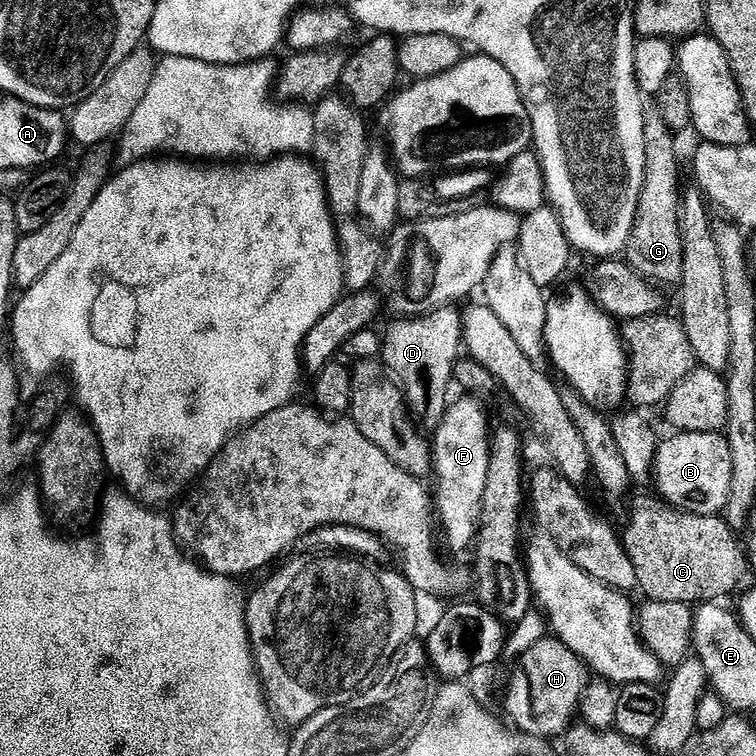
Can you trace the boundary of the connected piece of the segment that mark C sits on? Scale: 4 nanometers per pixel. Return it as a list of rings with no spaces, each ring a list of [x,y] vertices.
[[[655,498],[656,500],[648,500],[645,504],[640,504],[632,512],[632,521],[628,524],[628,529],[622,532],[622,543],[625,550],[628,551],[630,562],[634,562],[634,570],[636,571],[636,582],[639,591],[650,600],[657,600],[658,602],[682,602],[683,604],[690,604],[699,606],[709,602],[719,601],[720,596],[728,596],[740,584],[740,578],[746,573],[746,560],[742,553],[742,546],[736,542],[738,538],[737,533],[732,530],[723,515],[716,516],[699,516],[696,513],[681,511],[673,507],[671,504],[665,502],[663,499]]]

